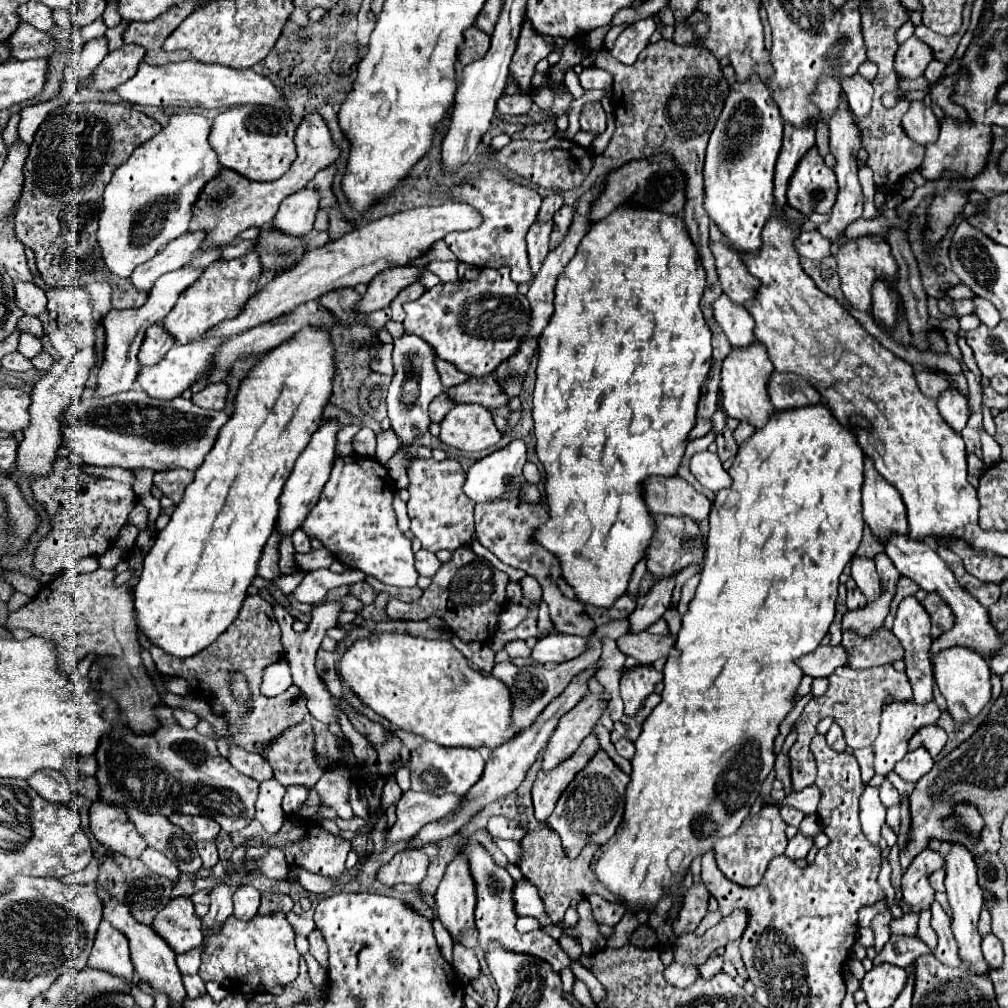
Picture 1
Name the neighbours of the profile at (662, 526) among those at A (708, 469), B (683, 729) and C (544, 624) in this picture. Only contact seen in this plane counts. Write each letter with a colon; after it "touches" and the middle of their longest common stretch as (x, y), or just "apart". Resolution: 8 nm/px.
A: apart
B: touches (704, 555)
C: apart

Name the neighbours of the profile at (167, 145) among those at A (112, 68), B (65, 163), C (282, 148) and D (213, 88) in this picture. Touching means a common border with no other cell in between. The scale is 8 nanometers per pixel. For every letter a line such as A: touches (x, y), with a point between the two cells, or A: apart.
A: apart
B: touches (102, 208)
C: touches (212, 146)
D: touches (193, 111)

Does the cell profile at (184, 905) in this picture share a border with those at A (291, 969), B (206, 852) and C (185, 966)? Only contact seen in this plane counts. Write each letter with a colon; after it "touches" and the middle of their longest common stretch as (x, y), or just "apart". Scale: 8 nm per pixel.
A: touches (202, 935)
B: apart
C: touches (190, 950)

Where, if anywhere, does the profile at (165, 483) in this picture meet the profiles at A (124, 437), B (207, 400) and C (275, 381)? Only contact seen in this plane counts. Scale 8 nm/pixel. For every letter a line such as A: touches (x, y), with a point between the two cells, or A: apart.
A: touches (175, 469)
B: apart
C: touches (185, 488)

